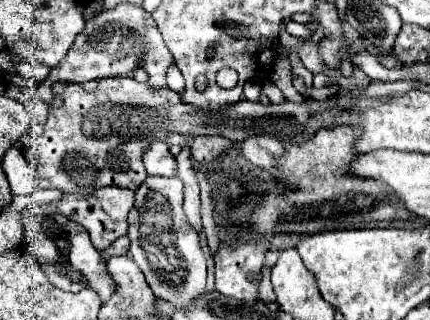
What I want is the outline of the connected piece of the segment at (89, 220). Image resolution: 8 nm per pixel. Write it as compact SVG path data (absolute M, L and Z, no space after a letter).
M104 186L94 190L88 196L78 196L78 194L64 194L60 202L54 202L54 206L60 210L62 216L82 224L86 232L90 234L92 246L96 250L106 250L116 238L124 236L128 232L128 212L132 210L134 204L134 192L120 188L120 186Z

